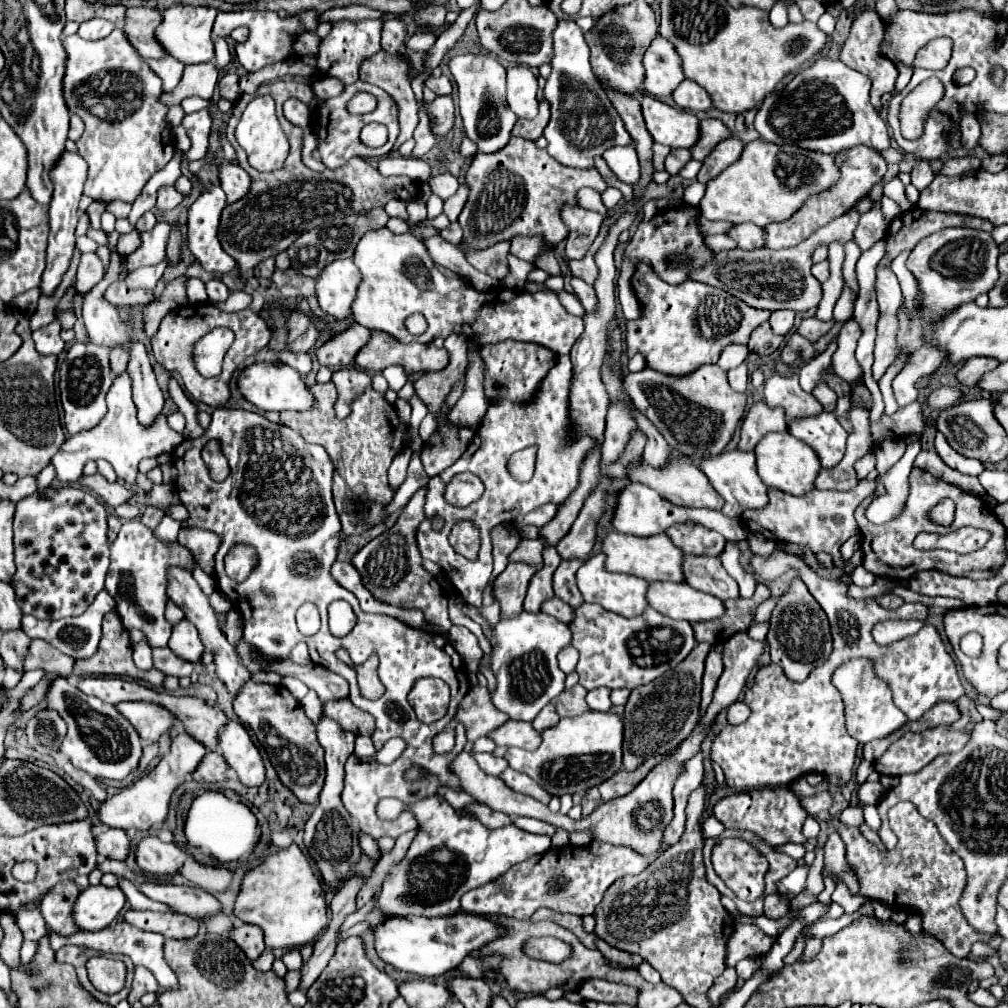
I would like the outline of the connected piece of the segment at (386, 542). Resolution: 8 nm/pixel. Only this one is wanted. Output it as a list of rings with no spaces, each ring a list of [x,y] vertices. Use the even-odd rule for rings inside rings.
[[[420,487],[400,513],[398,521],[392,529],[386,529],[382,535],[372,539],[366,547],[362,547],[354,557],[352,565],[358,569],[362,583],[370,593],[382,601],[404,609],[420,609],[424,619],[432,625],[440,625],[444,631],[452,627],[448,619],[448,597],[442,585],[422,567],[422,555],[416,545],[416,531],[424,519],[424,503],[426,503],[426,487]]]

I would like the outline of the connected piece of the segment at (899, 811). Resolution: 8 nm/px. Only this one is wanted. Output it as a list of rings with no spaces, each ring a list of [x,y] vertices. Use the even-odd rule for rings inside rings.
[[[900,801],[890,809],[890,827],[898,837],[896,849],[882,855],[874,843],[870,843],[858,827],[848,827],[840,819],[834,819],[828,811],[820,813],[820,821],[832,825],[846,843],[846,857],[860,879],[860,895],[868,899],[880,899],[892,909],[910,909],[922,915],[922,929],[938,937],[944,947],[956,955],[966,957],[972,943],[988,943],[996,935],[982,935],[972,929],[958,905],[962,889],[966,885],[966,871],[962,859],[944,843],[932,821],[922,817],[914,803]]]

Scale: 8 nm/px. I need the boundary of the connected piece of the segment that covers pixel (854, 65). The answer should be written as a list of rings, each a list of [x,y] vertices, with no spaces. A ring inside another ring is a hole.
[[[862,11],[856,17],[856,21],[852,23],[850,37],[846,39],[846,43],[842,47],[842,53],[840,53],[842,63],[846,63],[854,71],[860,71],[862,75],[868,75],[868,79],[872,81],[872,97],[870,97],[870,101],[876,107],[876,111],[880,111],[880,97],[884,93],[894,91],[894,83],[896,83],[896,77],[898,77],[896,65],[880,53],[880,41],[882,39],[884,39],[884,23],[878,17],[878,13],[876,11]]]

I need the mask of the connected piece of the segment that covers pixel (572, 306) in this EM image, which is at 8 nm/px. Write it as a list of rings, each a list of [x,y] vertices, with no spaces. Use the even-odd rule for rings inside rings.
[[[562,289],[562,291],[558,291],[556,295],[558,295],[560,303],[562,303],[570,313],[584,317],[584,307],[580,305],[580,301],[578,301],[578,297],[576,297],[574,293],[568,293],[568,291],[564,291],[564,289]]]

